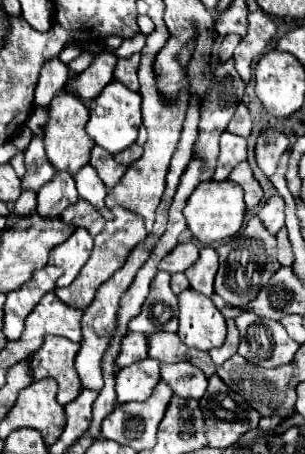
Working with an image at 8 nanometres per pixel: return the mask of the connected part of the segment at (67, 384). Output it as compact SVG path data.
M46 336L44 344L32 356L32 376L34 380L54 378L58 382L58 402L66 406L72 402L80 392L80 378L74 368L76 352L80 344L70 342L62 336Z

